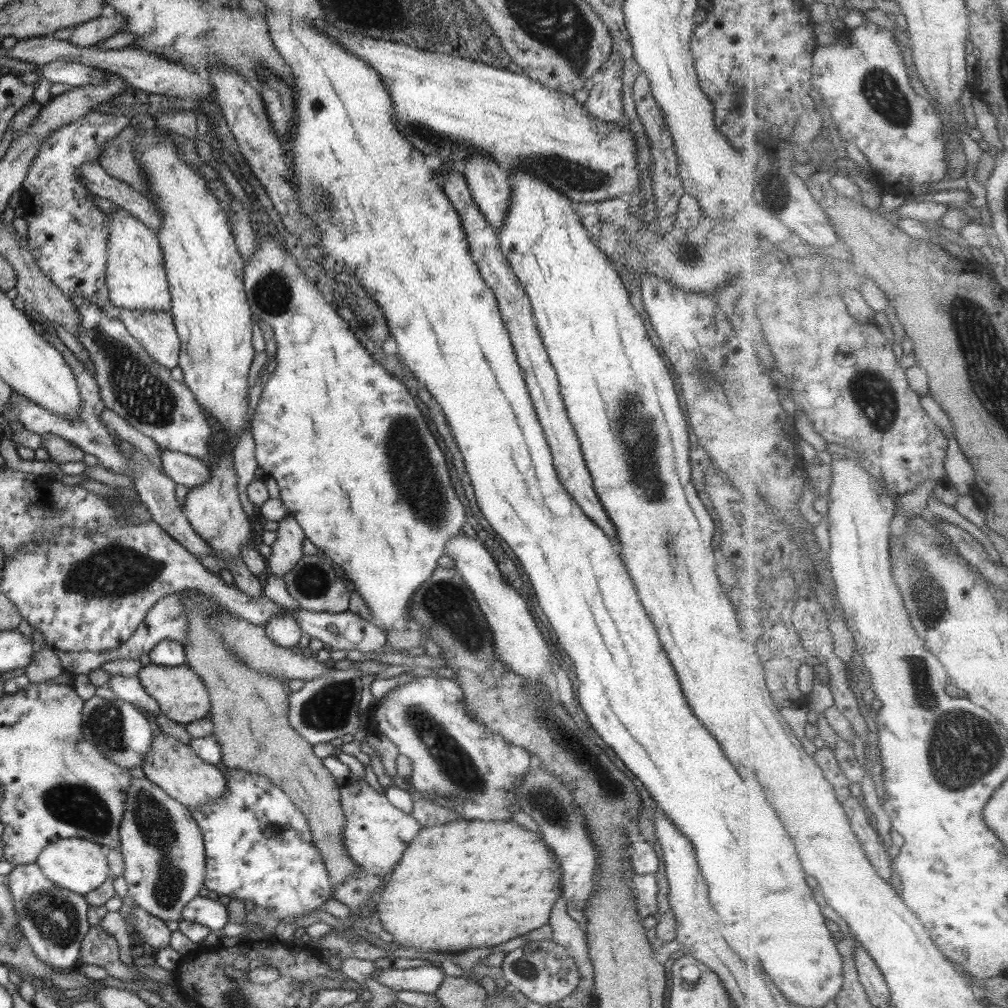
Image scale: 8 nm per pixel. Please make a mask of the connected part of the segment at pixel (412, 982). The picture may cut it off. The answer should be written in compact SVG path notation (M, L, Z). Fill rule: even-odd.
M437 963L416 968L380 969L375 974L375 979L388 988L424 994L435 994L444 977Z

